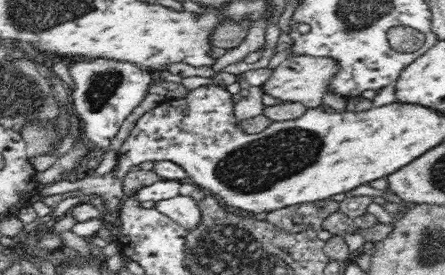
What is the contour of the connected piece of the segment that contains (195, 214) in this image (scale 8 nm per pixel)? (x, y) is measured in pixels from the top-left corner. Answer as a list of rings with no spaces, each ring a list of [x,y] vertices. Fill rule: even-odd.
[[[178,194],[172,199],[154,201],[154,208],[186,229],[194,229],[202,224],[202,212],[197,201],[190,196]]]

